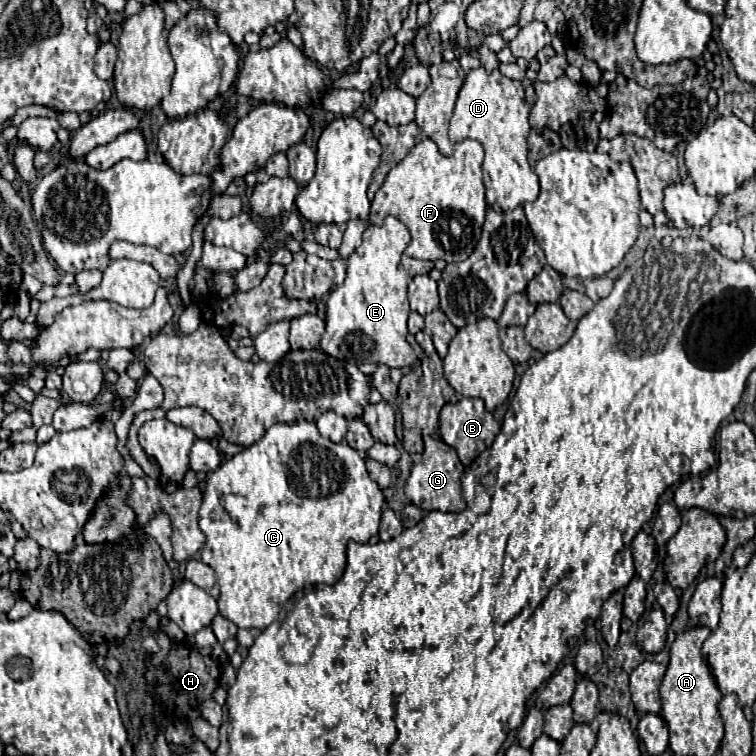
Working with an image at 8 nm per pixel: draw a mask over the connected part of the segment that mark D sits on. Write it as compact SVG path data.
M479 66L475 70L467 72L465 82L463 82L457 102L455 102L453 118L449 122L449 138L453 142L473 138L483 144L483 148L485 148L483 182L485 182L485 190L487 190L487 204L499 212L517 208L519 204L525 204L525 202L533 202L539 196L539 180L527 162L527 142L525 140L529 134L529 122L527 122L529 112L531 112L531 106L525 100L523 84L519 80L511 80L511 78L503 76L497 68L493 72L487 72L483 66Z

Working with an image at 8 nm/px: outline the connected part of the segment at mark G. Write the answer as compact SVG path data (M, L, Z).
M423 436L425 452L423 460L411 468L411 476L405 484L405 496L421 510L439 510L439 512L463 512L465 500L461 496L461 474L465 466L459 462L457 452L447 446L443 440L435 440L431 436Z

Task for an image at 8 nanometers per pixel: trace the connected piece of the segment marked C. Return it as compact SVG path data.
M301 420L293 426L289 426L289 424L271 426L259 442L255 442L253 446L245 448L243 452L235 454L223 466L219 466L215 472L211 472L209 478L207 478L205 492L203 492L203 504L201 504L201 510L199 510L199 526L201 526L203 534L207 536L207 540L205 540L205 546L201 548L201 560L205 564L209 564L217 574L217 582L219 582L219 588L221 588L221 596L217 600L221 616L227 616L239 628L259 628L259 630L263 630L277 618L283 604L303 586L309 586L309 584L329 584L331 586L331 584L335 584L341 578L345 564L347 564L347 558L345 558L347 542L349 540L369 542L369 538L377 534L377 528L379 528L377 520L381 518L383 504L385 504L385 496L383 496L381 488L369 478L361 454L357 450L353 450L347 442L335 444L335 442L319 436L315 422L307 422L307 420Z

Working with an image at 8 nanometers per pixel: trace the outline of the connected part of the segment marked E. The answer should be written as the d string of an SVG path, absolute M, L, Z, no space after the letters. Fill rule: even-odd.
M387 216L383 226L375 226L375 224L367 226L367 230L363 232L363 242L355 248L355 252L347 260L345 282L329 294L329 300L326 302L325 334L319 346L321 352L353 364L375 362L375 364L387 364L391 368L407 368L413 364L415 360L413 348L405 340L405 336L409 333L407 321L410 313L407 284L411 278L403 268L399 268L401 254L409 242L411 242L411 234L407 226L399 222L395 216Z

